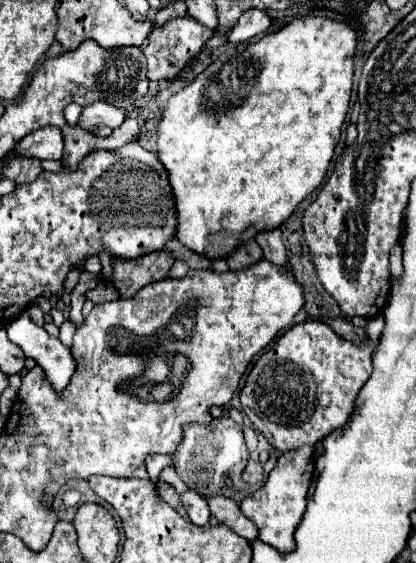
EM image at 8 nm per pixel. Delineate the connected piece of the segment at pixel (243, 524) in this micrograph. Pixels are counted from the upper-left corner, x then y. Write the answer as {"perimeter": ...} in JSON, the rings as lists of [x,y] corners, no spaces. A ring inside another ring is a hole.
{"perimeter":[[[210,495],[206,497],[206,501],[214,519],[218,519],[220,523],[226,523],[234,533],[238,533],[240,537],[248,541],[256,539],[256,525],[248,517],[242,515],[242,511],[232,499],[224,495]]]}

